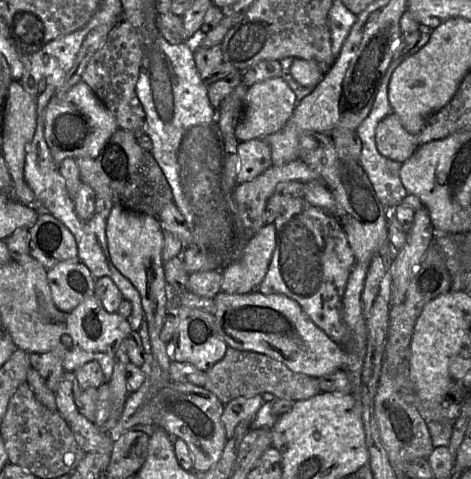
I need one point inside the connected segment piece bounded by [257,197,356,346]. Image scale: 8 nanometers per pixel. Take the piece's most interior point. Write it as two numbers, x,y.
312,260

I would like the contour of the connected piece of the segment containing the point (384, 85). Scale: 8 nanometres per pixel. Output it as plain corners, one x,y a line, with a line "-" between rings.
426,31
421,32
421,36
414,47
412,47
410,50
408,50
396,60
392,60
387,72
382,79
382,82
375,97
375,101
368,116
362,121
362,123
358,126
356,130
362,142
362,149
359,159
360,163
364,168
371,184
373,185
380,202
388,211
393,209
398,203
400,203
401,200
408,195
408,191
405,189
400,179
399,172
402,163
388,159
378,151
375,141
376,127
381,120
383,120
386,116
393,112
388,98
388,88
393,72
406,58
418,52
428,42
430,34
430,32

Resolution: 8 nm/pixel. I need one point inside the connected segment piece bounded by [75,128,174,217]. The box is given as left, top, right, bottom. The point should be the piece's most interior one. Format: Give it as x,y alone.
124,172

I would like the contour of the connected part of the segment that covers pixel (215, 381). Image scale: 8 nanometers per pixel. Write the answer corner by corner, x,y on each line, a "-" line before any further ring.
229,346
225,356
211,366
204,388
214,393
226,404
236,398
272,393
279,399
307,400
322,391
317,378
291,371
283,363
255,351
240,350

